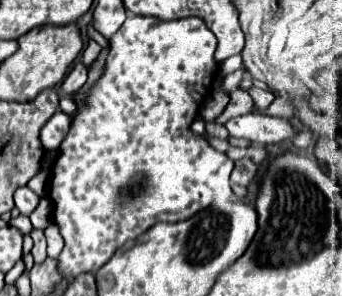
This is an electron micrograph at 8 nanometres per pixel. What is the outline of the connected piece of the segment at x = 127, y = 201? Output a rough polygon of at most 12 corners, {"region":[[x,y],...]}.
{"region":[[127,17],[51,169],[63,277],[209,207],[199,17]]}

